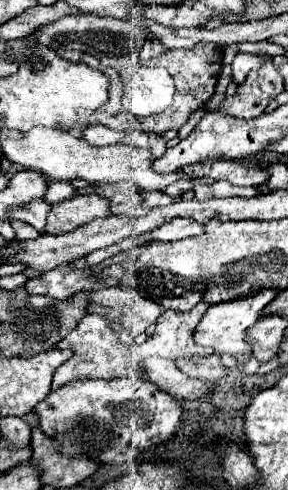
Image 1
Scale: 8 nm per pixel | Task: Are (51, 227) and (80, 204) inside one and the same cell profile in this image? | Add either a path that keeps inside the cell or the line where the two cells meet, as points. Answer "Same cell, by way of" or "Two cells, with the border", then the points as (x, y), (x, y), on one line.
Same cell, by way of (64, 216)

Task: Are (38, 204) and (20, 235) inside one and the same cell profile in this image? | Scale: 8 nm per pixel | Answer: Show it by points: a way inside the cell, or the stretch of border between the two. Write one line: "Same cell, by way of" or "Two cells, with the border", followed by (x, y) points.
Two cells, with the border (9, 221), (22, 221), (23, 223), (33, 226), (35, 229), (37, 229), (37, 231), (39, 231), (40, 234)

